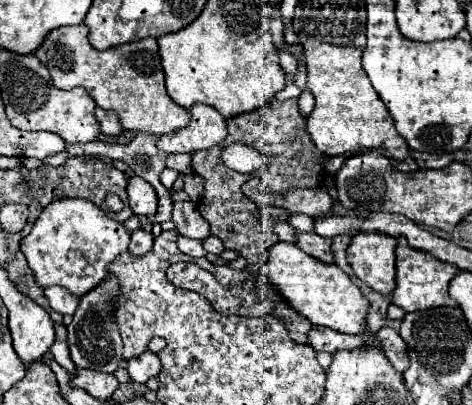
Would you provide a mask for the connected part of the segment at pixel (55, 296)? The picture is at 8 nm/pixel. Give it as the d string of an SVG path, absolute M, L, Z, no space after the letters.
M50 286L44 289L44 295L48 303L54 311L58 311L60 315L74 315L74 311L78 309L80 299L74 297L72 293L68 293L68 289L62 289L60 286Z

